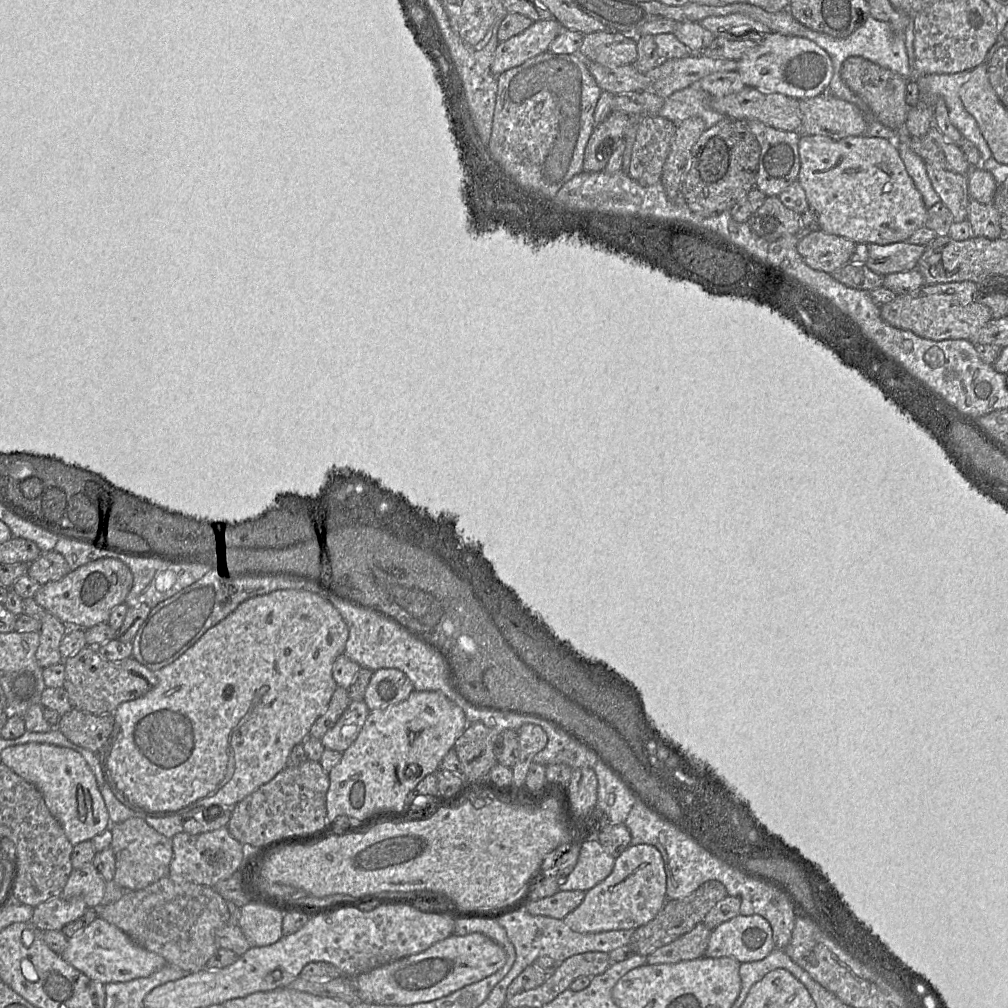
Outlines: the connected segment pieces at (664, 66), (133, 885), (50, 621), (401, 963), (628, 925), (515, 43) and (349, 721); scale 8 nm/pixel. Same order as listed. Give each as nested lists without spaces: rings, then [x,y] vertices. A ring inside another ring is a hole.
[[[698,54],[661,62],[660,79],[652,85],[651,90],[664,99],[709,74],[736,71],[737,68],[737,60],[712,58]]]
[[[132,817],[111,825],[110,831],[112,833],[110,847],[115,855],[113,883],[118,887],[140,890],[169,875],[173,857],[172,839],[154,830],[140,817]]]
[[[34,598],[23,599],[23,612],[41,622],[39,645],[35,654],[38,664],[44,669],[63,662],[59,647],[69,627],[39,606]]]
[[[472,933],[465,936],[451,935],[423,952],[384,964],[354,978],[360,1002],[376,1005],[407,1006],[429,1002],[447,996],[465,986],[476,983],[498,971],[506,962],[504,949],[489,937]]]
[[[630,845],[615,859],[613,870],[602,882],[585,892],[581,904],[565,916],[564,923],[578,933],[636,929],[652,920],[666,897],[666,872],[661,853],[652,845]]]
[[[555,18],[534,21],[520,34],[499,43],[491,71],[500,76],[506,70],[520,66],[528,59],[548,51],[550,44],[563,29]]]
[[[364,700],[351,701],[337,723],[320,739],[324,748],[346,751],[357,739],[369,713]]]

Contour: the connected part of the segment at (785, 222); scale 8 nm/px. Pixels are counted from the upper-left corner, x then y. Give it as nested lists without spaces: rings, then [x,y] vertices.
[[[767,196],[763,205],[752,213],[748,220],[751,229],[761,238],[768,242],[775,241],[787,235],[801,235],[802,231],[801,215],[787,208],[778,196]]]

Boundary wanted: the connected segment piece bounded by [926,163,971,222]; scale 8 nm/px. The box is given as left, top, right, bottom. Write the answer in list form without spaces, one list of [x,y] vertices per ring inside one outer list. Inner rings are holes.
[[[926,163],[928,177],[941,202],[950,210],[954,222],[967,220],[968,205],[971,200],[968,192],[967,175],[961,175]]]

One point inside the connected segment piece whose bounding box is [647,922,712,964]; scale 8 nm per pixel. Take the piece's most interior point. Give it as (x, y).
(691, 945)

